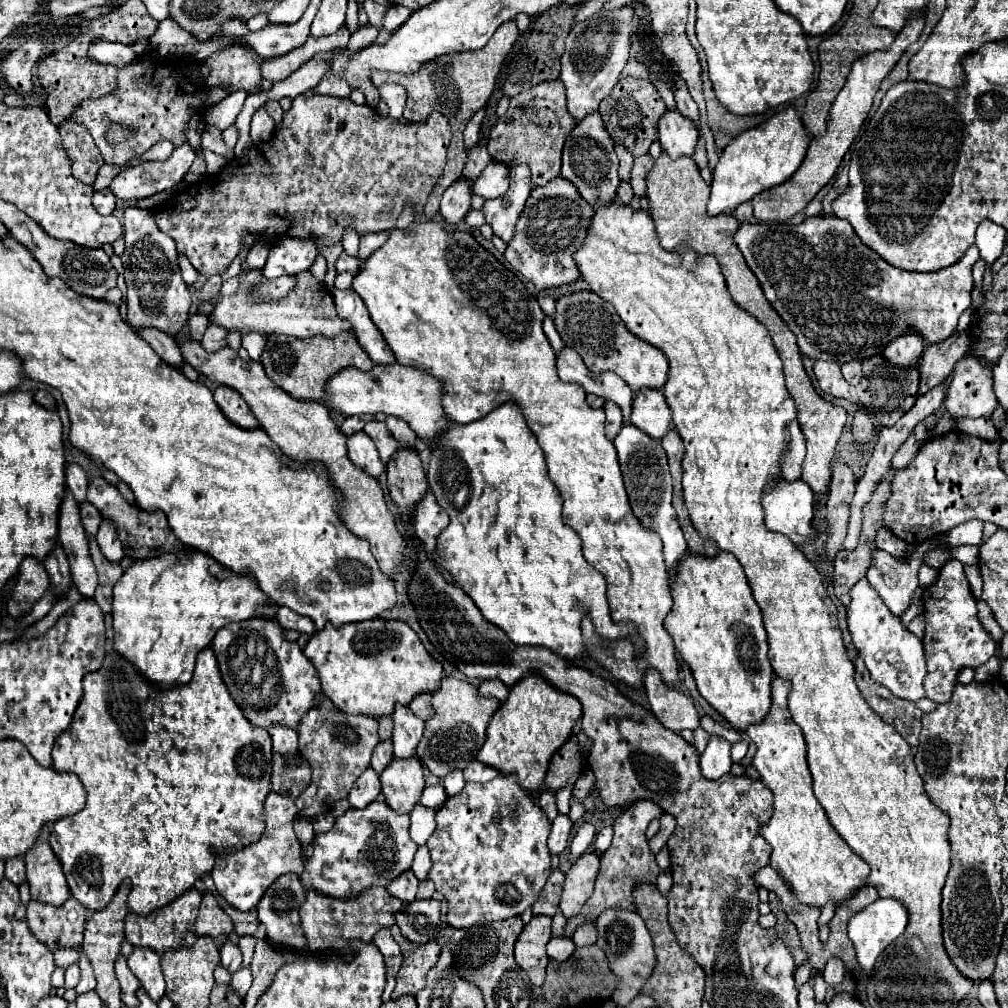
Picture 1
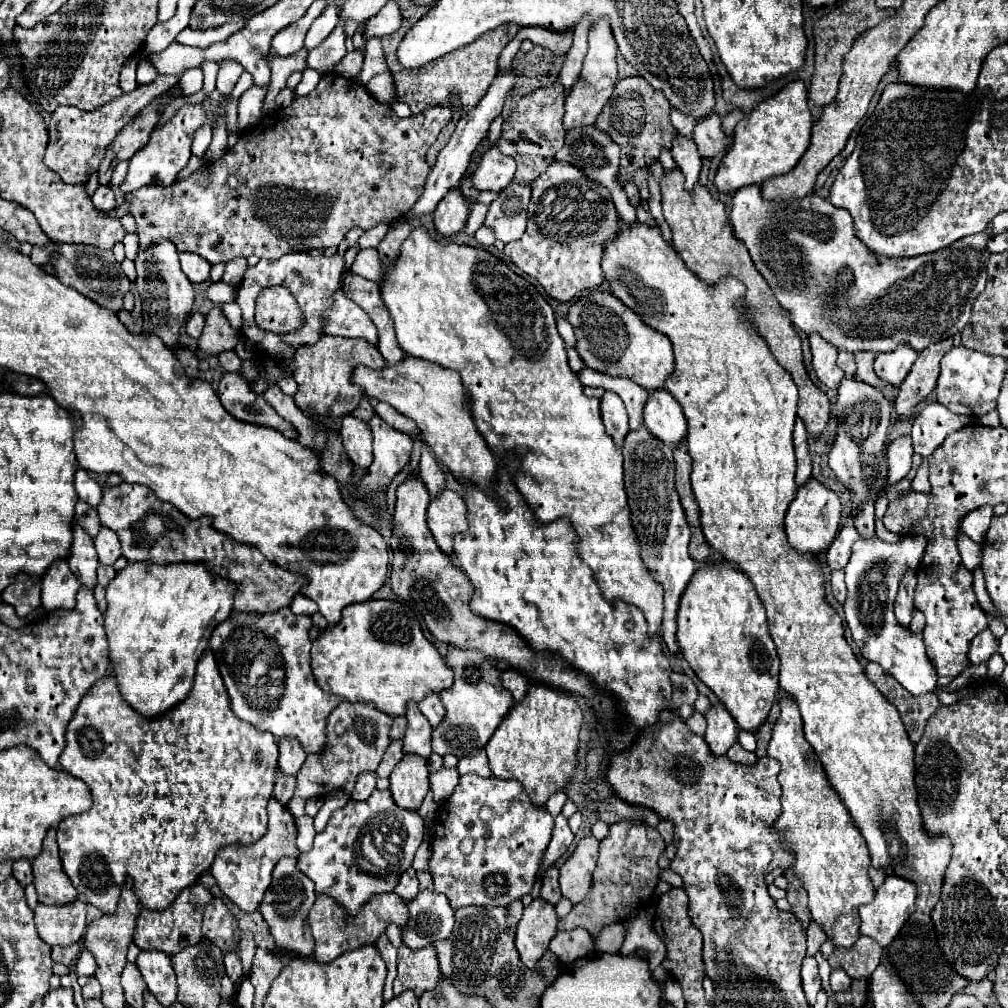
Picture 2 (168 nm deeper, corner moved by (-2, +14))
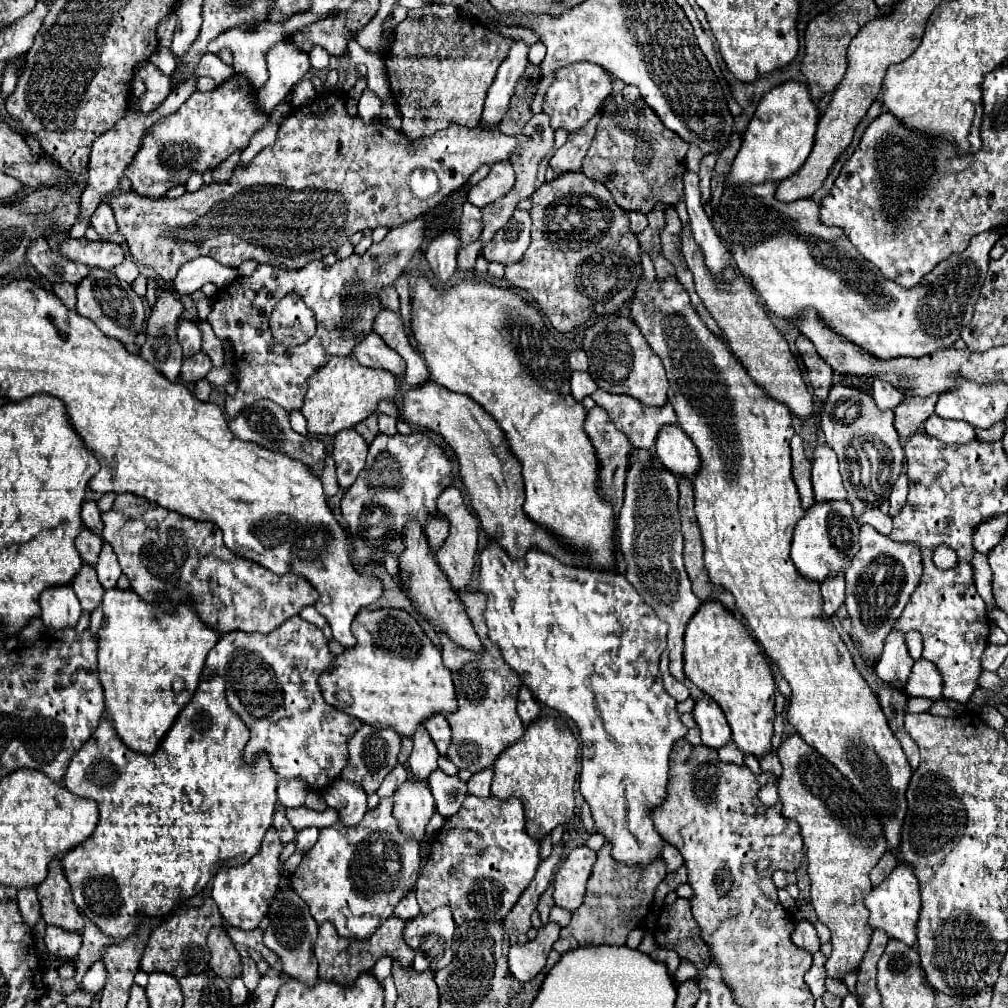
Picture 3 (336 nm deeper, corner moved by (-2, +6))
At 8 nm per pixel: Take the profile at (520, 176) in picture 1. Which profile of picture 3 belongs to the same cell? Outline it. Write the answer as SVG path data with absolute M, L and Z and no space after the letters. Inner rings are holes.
M515 211L511 221L507 221L507 225L499 229L499 233L495 233L495 237L483 247L483 257L487 261L499 261L503 265L519 261L531 241L529 229L529 211Z

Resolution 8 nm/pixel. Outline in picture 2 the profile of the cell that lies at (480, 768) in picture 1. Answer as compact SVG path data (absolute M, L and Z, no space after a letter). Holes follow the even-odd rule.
M481 751L475 757L463 757L457 765L459 775L467 775L467 773L475 773L479 777L491 777L491 769L489 769L489 761L485 751Z

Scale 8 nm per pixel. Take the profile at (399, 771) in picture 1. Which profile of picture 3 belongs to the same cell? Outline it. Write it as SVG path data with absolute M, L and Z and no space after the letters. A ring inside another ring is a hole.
M407 779L395 791L393 801L395 801L393 815L399 827L413 839L421 841L425 835L425 825L435 813L435 801L427 781Z

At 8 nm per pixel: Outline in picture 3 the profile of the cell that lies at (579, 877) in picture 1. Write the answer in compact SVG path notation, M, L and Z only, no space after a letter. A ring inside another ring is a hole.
M587 845L573 849L561 863L553 881L553 899L557 907L567 911L577 911L587 891L587 879L597 861L597 853Z

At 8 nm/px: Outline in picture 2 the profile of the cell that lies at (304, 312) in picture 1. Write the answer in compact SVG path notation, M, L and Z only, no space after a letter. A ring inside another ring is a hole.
M343 291L335 293L333 307L329 313L329 321L325 321L325 333L337 337L359 337L365 339L369 345L377 345L377 327L367 317L367 313L355 305Z

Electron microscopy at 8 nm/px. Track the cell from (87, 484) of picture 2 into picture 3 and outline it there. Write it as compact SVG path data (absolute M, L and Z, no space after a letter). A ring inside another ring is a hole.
M85 501L83 503L83 525L87 525L89 529L93 529L97 535L101 535L101 529L103 529L103 523L101 523L101 511L97 507L95 501Z

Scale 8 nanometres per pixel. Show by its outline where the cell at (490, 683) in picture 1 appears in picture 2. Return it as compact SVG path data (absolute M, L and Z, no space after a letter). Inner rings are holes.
M507 669L507 671L503 673L501 681L503 681L503 685L513 693L513 697L515 697L517 703L525 697L525 693L527 693L527 689L529 689L527 677L523 677L523 673L519 673L519 671L515 671L515 669Z

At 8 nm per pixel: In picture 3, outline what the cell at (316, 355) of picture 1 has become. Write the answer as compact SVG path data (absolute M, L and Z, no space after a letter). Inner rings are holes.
M331 357L327 365L319 367L307 379L307 397L303 403L303 417L307 419L307 429L311 435L335 435L341 429L355 427L359 421L375 413L375 407L381 399L397 397L397 381L393 373L385 369L363 367L355 357Z

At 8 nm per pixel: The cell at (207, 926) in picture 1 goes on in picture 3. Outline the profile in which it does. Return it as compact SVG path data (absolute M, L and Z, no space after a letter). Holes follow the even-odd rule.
M223 927L211 929L207 937L207 947L211 953L209 967L223 977L227 983L241 973L241 957L239 951L235 949L235 943L229 939L227 931Z

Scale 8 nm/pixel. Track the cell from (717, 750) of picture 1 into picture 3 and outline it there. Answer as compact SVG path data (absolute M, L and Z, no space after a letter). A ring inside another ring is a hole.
M703 697L695 703L693 719L697 721L697 727L701 729L703 745L711 749L721 749L731 741L731 729L729 723L721 711L721 707L711 699Z

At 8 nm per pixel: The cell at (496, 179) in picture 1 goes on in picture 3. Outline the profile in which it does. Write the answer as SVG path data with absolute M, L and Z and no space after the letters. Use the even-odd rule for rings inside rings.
M499 161L495 165L491 165L491 171L485 179L481 179L477 185L471 187L469 191L469 203L483 207L489 205L493 201L497 201L499 197L503 197L505 193L509 193L509 189L515 183L515 173L509 161Z

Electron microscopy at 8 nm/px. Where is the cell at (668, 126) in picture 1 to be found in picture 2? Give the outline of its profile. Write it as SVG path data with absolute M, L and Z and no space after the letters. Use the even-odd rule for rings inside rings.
M677 135L675 145L671 149L671 155L673 155L677 167L681 169L681 173L685 175L685 189L693 191L693 187L699 181L699 171L701 171L701 157L695 149L693 139Z

